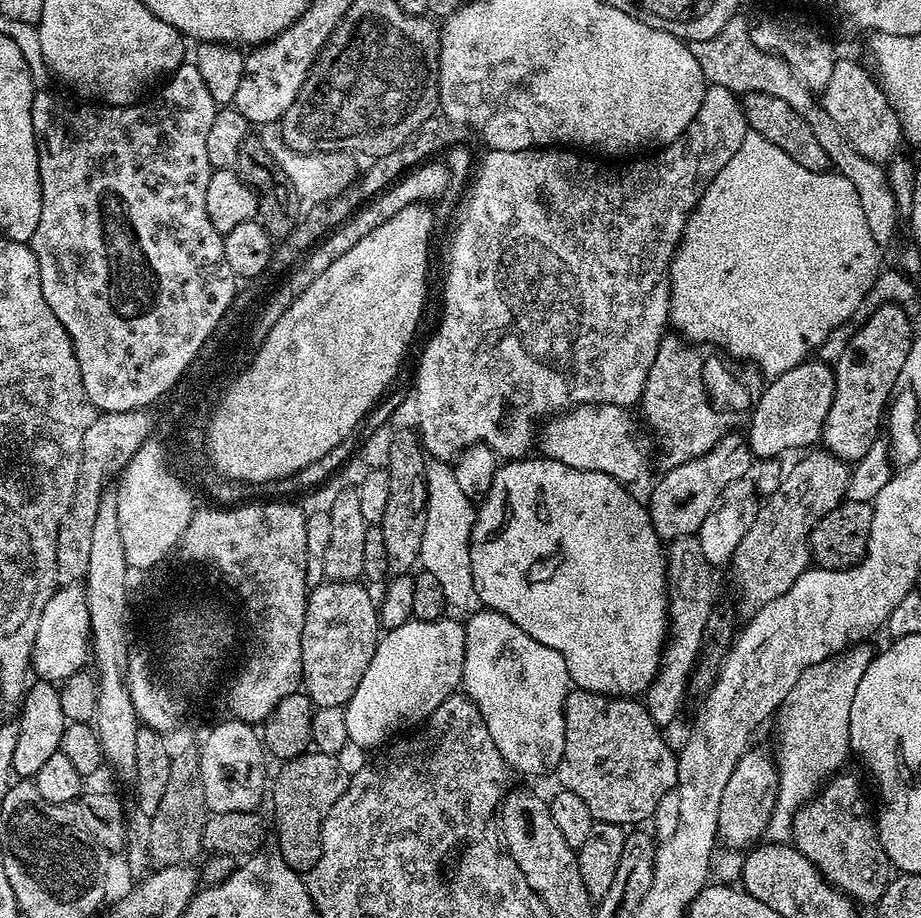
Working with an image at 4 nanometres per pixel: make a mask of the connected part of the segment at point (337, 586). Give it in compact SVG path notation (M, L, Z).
M325 580L308 593L306 618L302 622L302 688L316 708L343 708L354 690L358 690L358 682L362 682L370 658L374 658L376 641L382 632L378 604L362 585L350 580Z

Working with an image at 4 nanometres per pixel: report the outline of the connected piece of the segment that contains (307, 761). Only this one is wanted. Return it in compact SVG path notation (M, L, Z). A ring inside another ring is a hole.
M309 750L279 765L280 773L270 784L270 804L272 800L272 816L276 819L274 839L280 847L286 868L306 874L318 862L322 854L320 843L326 814L330 814L330 806L342 798L348 785L349 773L344 772L340 762L330 754Z

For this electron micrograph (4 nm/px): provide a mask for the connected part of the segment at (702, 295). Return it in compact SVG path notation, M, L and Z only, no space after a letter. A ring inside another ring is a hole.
M749 131L738 146L738 154L722 166L722 170L708 184L704 196L696 204L688 225L684 227L684 237L670 269L670 320L675 331L681 337L705 346L715 346L723 350L733 360L747 362L760 369L765 377L781 376L783 372L805 363L817 351L820 344L835 327L845 323L857 309L858 304L874 286L877 276L882 271L880 265L881 245L874 242L870 226L866 224L866 214L862 212L862 202L858 200L858 190L854 190L850 178L840 175L835 170L822 173L811 173L803 166L798 166L789 154L779 149L774 142L768 141L760 133Z

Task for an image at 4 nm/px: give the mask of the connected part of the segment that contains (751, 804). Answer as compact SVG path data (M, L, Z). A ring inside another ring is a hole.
M749 747L738 766L734 766L734 774L730 774L730 782L726 782L726 790L722 794L722 806L718 806L718 836L732 850L744 850L755 845L767 833L772 811L776 809L780 771L776 769L773 753L756 747Z

